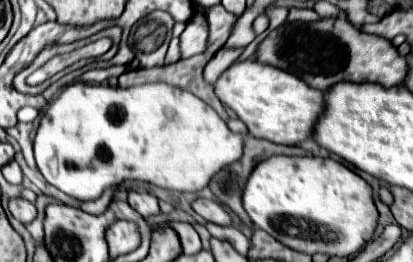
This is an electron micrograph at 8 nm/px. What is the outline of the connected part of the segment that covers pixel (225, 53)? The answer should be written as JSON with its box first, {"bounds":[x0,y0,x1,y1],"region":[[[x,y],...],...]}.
{"bounds":[204,47,244,83],"region":[[[222,47],[220,51],[216,51],[216,55],[212,55],[212,59],[206,63],[204,79],[206,79],[208,83],[214,83],[214,81],[218,79],[218,75],[220,75],[222,71],[226,71],[242,53],[244,53],[244,47],[240,47],[240,49]]]}

